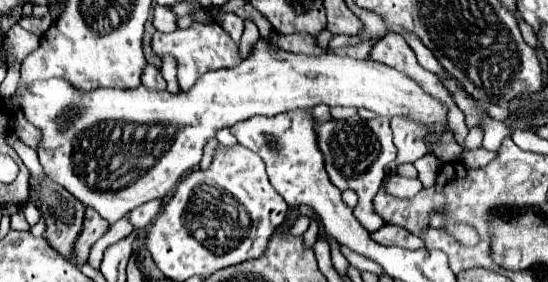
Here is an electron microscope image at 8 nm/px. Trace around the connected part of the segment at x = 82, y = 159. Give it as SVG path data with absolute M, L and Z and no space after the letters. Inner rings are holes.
M258 39L254 45L252 55L242 61L238 67L232 69L218 69L202 75L196 85L186 93L168 93L168 91L156 91L148 89L144 85L134 89L94 89L90 93L82 93L74 89L64 79L54 81L38 81L28 87L21 84L16 89L18 105L24 113L24 117L42 131L42 139L38 145L38 159L44 167L46 177L68 189L78 201L98 211L102 219L108 221L108 225L114 225L118 219L122 219L128 211L134 207L152 201L152 199L164 199L166 193L176 185L176 181L188 171L198 167L202 159L202 147L210 137L214 137L220 129L232 127L238 121L244 121L248 117L264 115L274 117L278 113L288 113L296 109L310 109L320 103L324 105L342 105L342 107L356 107L356 109L368 109L382 117L406 117L414 123L420 123L428 129L428 141L436 143L448 127L448 107L438 101L436 97L428 95L414 79L408 75L394 71L392 67L386 67L382 63L374 63L370 59L356 61L338 57L332 53L322 53L318 57L306 57L306 55L294 55L280 51L272 47L268 41ZM68 115L70 123L64 131L64 127L58 127L54 123L56 117Z

